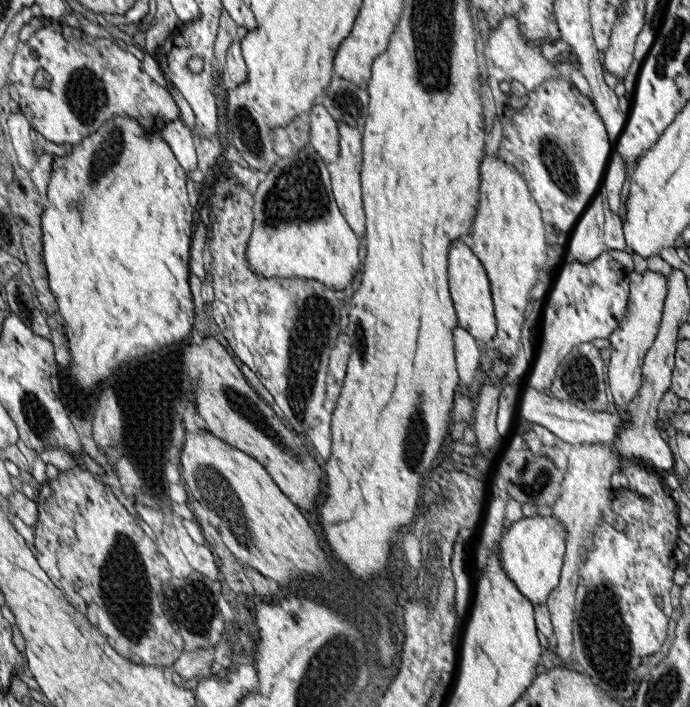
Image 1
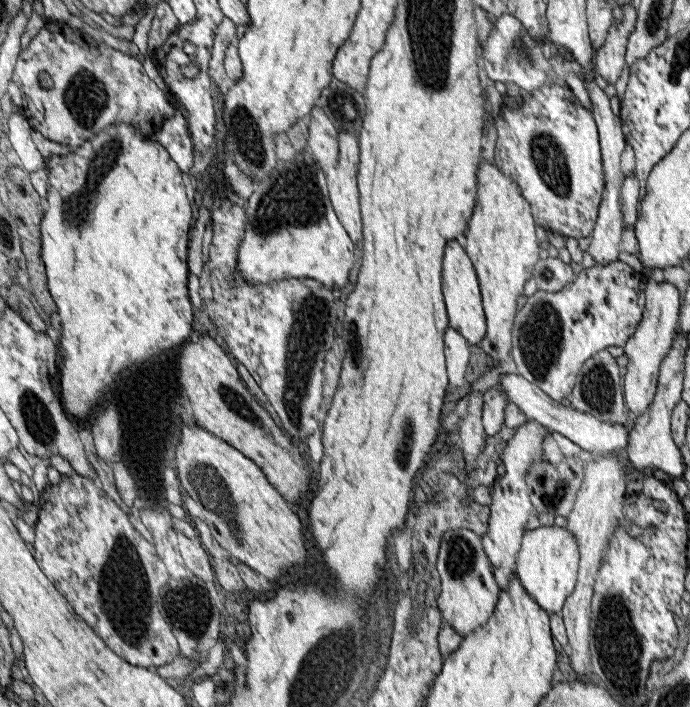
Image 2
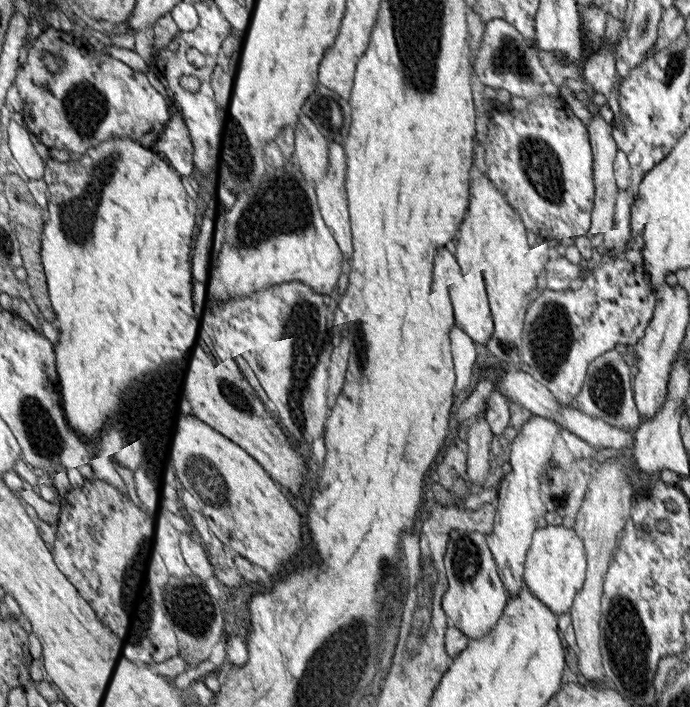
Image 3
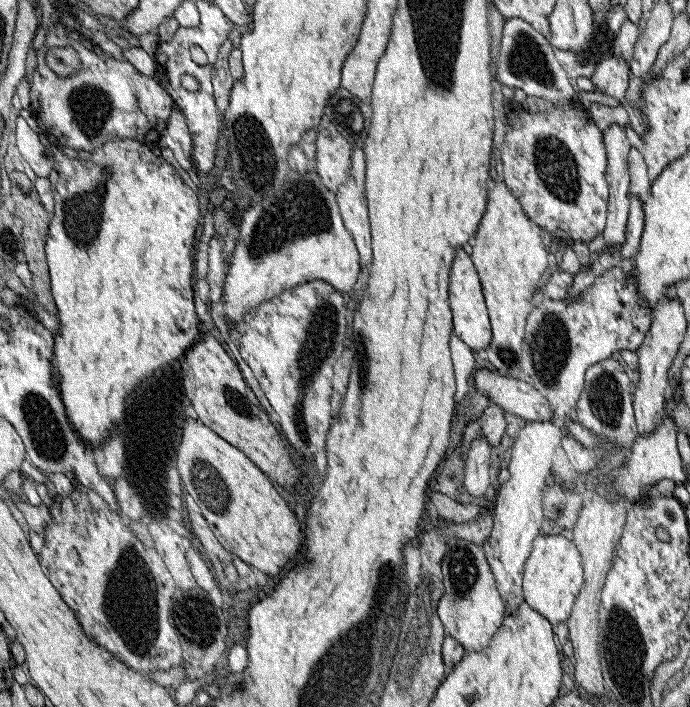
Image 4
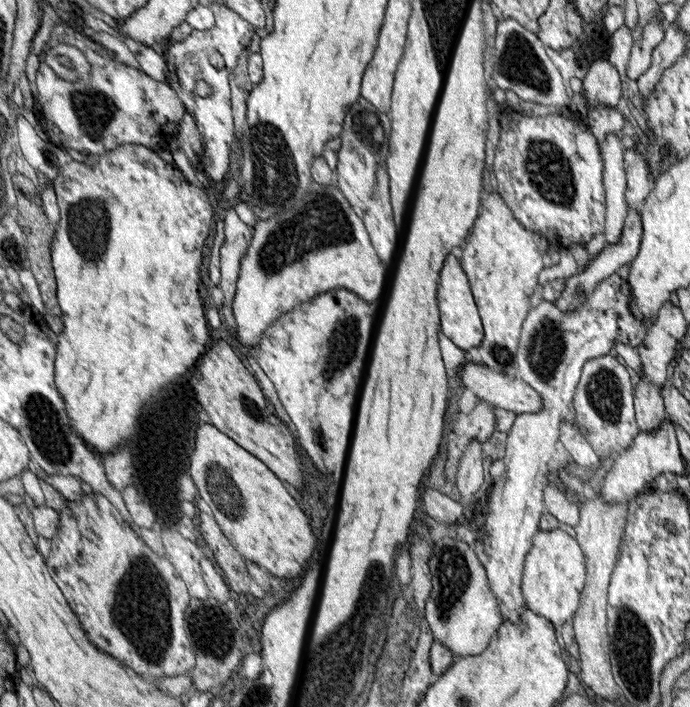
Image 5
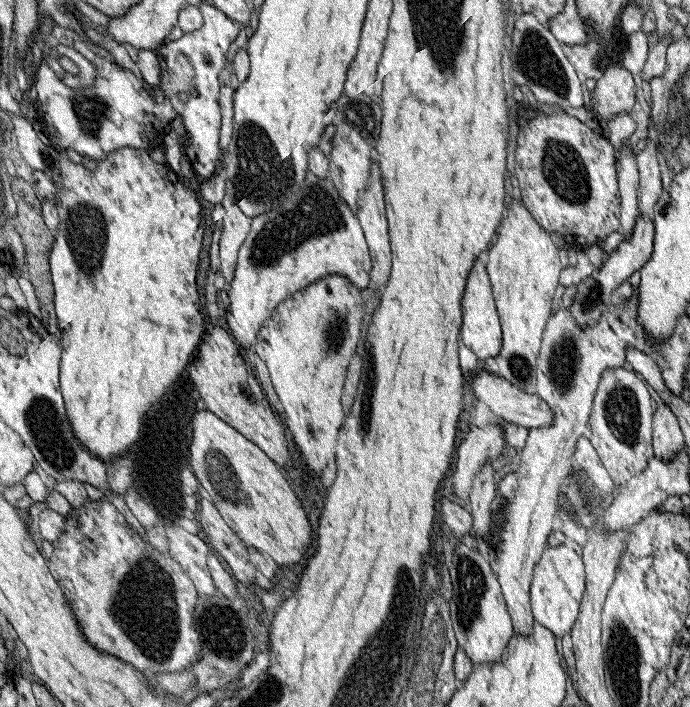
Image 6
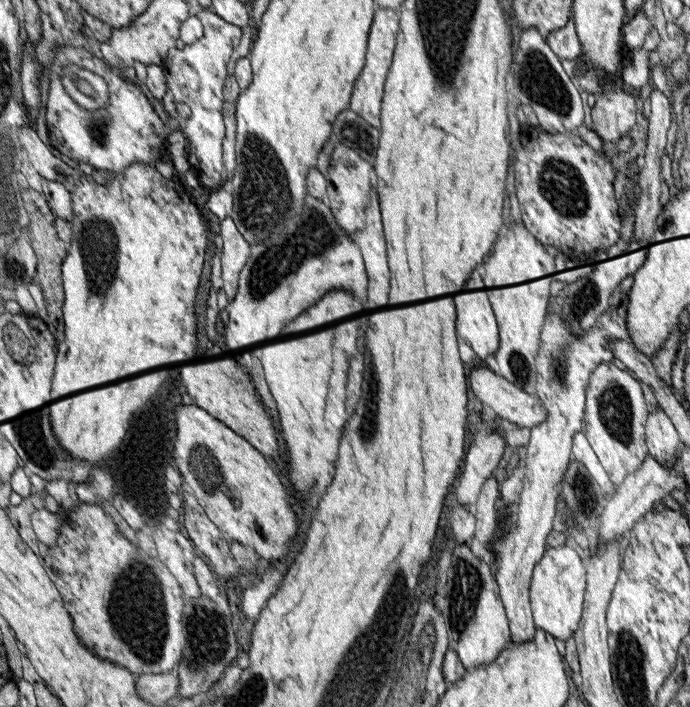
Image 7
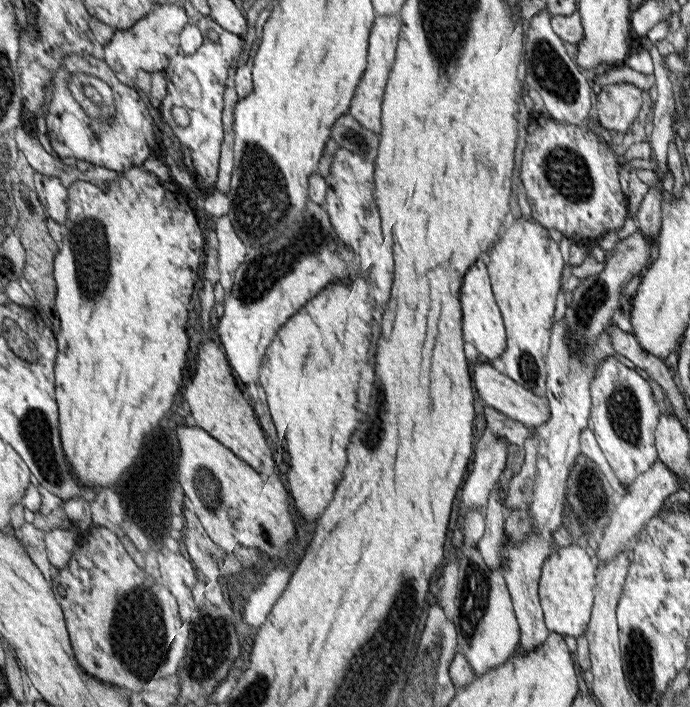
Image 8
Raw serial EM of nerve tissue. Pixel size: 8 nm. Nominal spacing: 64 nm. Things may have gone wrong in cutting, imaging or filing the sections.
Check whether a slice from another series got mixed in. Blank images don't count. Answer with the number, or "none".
none

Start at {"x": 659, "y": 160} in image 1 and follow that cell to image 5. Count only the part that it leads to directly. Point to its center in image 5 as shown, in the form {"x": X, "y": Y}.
{"x": 684, "y": 219}

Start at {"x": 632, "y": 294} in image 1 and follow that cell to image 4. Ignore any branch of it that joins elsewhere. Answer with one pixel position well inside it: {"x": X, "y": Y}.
{"x": 666, "y": 335}

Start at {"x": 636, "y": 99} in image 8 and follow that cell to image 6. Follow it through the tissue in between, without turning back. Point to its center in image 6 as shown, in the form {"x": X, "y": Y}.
{"x": 615, "y": 93}

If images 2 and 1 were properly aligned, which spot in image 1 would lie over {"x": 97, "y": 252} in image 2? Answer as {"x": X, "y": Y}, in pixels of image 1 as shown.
{"x": 100, "y": 253}

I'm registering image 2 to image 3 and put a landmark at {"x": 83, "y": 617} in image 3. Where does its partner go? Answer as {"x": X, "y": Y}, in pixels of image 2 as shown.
{"x": 65, "y": 619}

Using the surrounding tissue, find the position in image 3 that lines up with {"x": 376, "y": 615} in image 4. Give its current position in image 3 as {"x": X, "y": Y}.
{"x": 380, "y": 610}

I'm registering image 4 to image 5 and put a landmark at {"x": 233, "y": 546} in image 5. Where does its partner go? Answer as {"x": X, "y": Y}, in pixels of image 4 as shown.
{"x": 220, "y": 541}

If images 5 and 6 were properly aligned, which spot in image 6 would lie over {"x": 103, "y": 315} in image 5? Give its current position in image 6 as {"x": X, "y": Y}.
{"x": 106, "y": 311}

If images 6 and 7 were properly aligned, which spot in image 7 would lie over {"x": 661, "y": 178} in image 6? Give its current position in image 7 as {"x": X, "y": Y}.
{"x": 658, "y": 191}

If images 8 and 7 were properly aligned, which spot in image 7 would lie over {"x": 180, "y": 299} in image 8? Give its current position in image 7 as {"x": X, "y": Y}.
{"x": 188, "y": 305}

